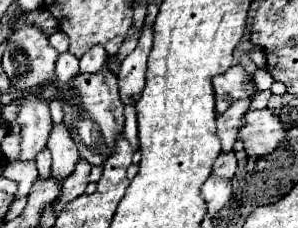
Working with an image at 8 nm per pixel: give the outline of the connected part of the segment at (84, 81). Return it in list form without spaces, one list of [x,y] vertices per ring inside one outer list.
[[[105,68],[97,74],[77,74],[65,86],[61,86],[61,94],[65,98],[65,126],[69,126],[71,130],[71,138],[79,148],[79,156],[93,166],[101,166],[111,156],[119,132],[123,132],[125,126],[125,106],[119,98],[115,74],[107,72]]]

